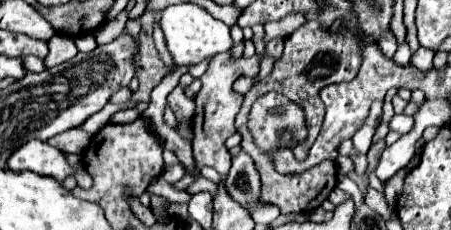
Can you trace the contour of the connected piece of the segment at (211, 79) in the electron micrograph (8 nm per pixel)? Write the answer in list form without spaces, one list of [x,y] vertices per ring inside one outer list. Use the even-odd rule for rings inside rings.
[[[222,52],[216,54],[210,60],[208,70],[204,72],[202,80],[202,88],[198,92],[198,98],[202,100],[202,130],[194,136],[194,170],[186,170],[186,174],[182,176],[182,180],[178,180],[174,184],[176,190],[186,190],[190,184],[196,182],[196,178],[200,178],[200,168],[202,166],[212,166],[220,172],[222,178],[226,178],[230,166],[232,166],[232,156],[228,152],[228,148],[224,146],[226,138],[230,138],[236,132],[234,126],[234,118],[240,112],[242,106],[242,94],[236,94],[232,90],[232,84],[238,76],[256,77],[260,69],[260,54],[254,54],[252,58],[239,58],[239,61],[232,60],[230,52]]]

